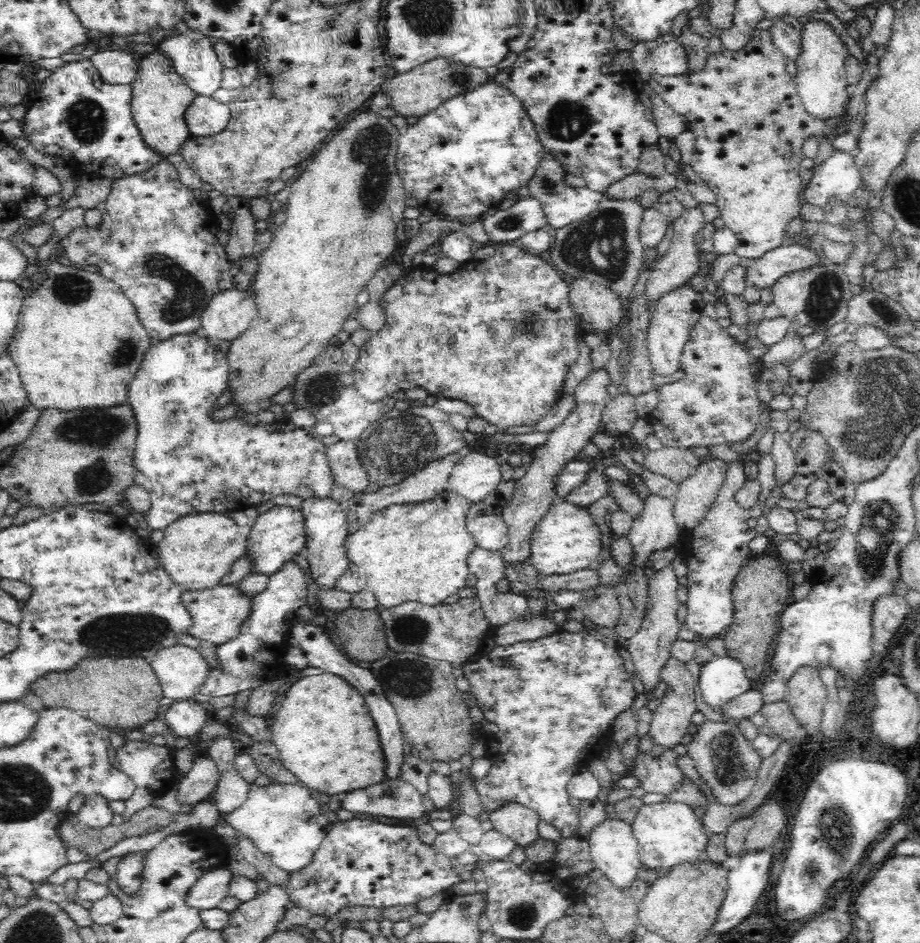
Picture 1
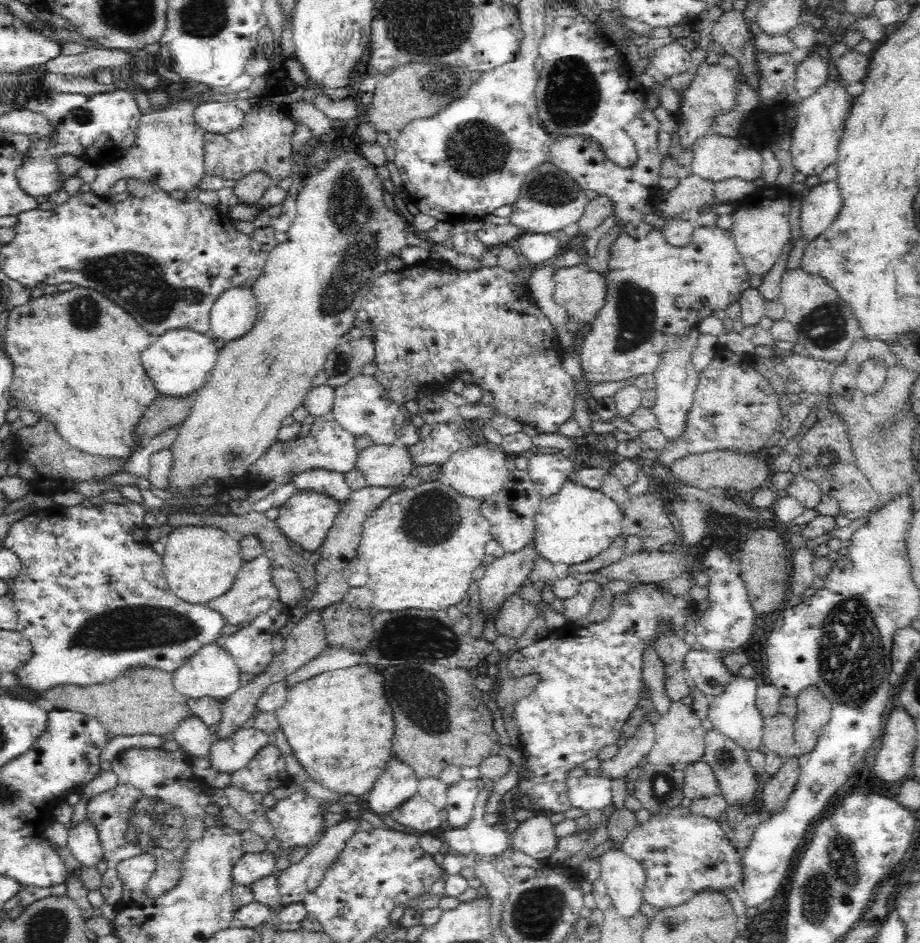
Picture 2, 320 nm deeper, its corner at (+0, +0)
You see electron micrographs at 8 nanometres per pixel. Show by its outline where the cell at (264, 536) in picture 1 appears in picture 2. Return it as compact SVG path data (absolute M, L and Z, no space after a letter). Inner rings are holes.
M312 489L299 490L282 506L279 506L279 515L275 521L286 539L297 542L303 550L316 550L322 546L326 534L334 526L341 505L340 501L336 501L326 493L320 493Z

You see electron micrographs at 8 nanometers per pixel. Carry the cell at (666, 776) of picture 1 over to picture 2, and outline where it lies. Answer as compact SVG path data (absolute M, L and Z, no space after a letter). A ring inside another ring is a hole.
M702 760L686 766L682 791L684 791L684 796L691 800L721 794L712 766Z

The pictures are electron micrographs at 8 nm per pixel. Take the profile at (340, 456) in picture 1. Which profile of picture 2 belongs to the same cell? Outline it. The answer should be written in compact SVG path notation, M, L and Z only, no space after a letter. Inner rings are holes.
M396 444L372 445L358 451L356 466L362 471L367 486L404 489L404 480L415 466L406 447Z

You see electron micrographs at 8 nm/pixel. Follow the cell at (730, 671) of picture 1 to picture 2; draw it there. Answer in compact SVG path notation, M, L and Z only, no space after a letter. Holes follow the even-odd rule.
M734 674L732 682L722 690L718 696L709 697L709 718L713 723L713 728L718 729L724 736L731 738L744 750L758 750L762 744L762 726L764 717L756 705L757 688L756 679L746 678L742 675Z

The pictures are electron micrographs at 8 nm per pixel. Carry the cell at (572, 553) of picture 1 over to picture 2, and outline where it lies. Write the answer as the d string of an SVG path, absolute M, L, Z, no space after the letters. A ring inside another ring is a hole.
M573 477L564 482L562 488L548 498L542 498L539 502L534 522L536 532L534 532L534 547L545 560L552 564L582 564L592 560L597 554L606 550L615 538L622 534L623 514L618 504L602 493L600 489L591 489L578 483Z

